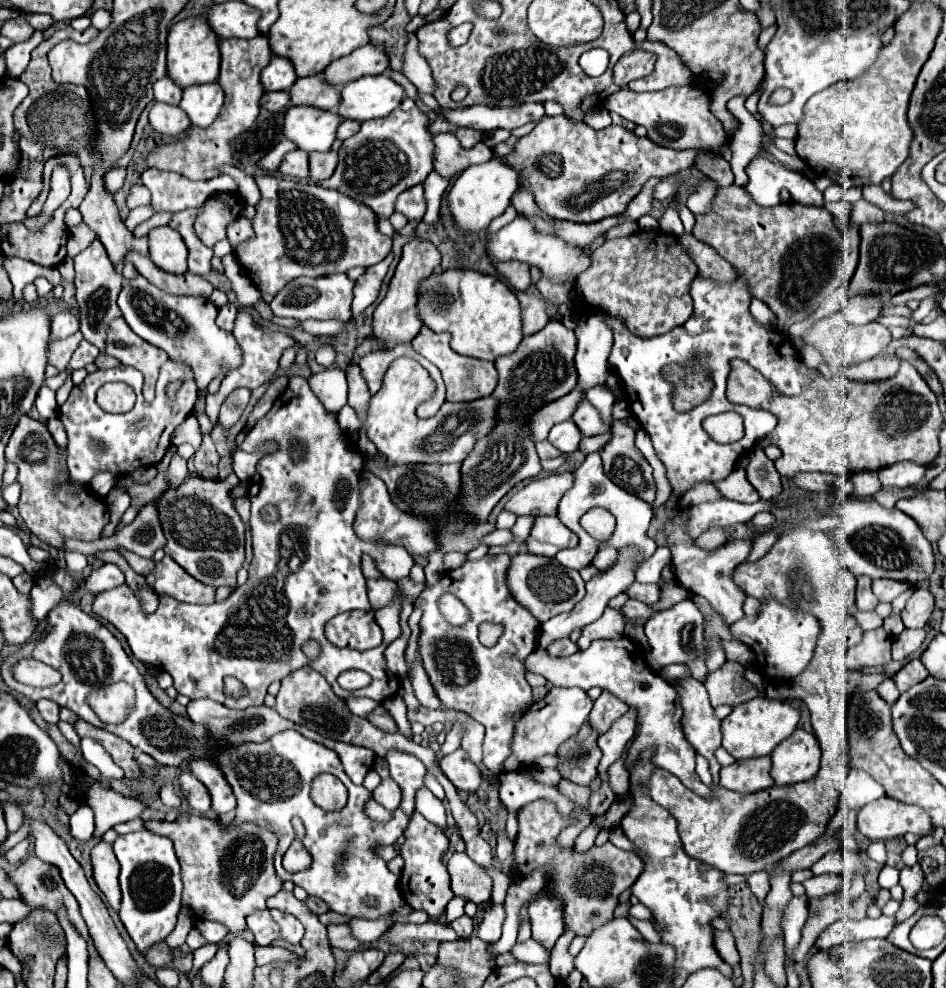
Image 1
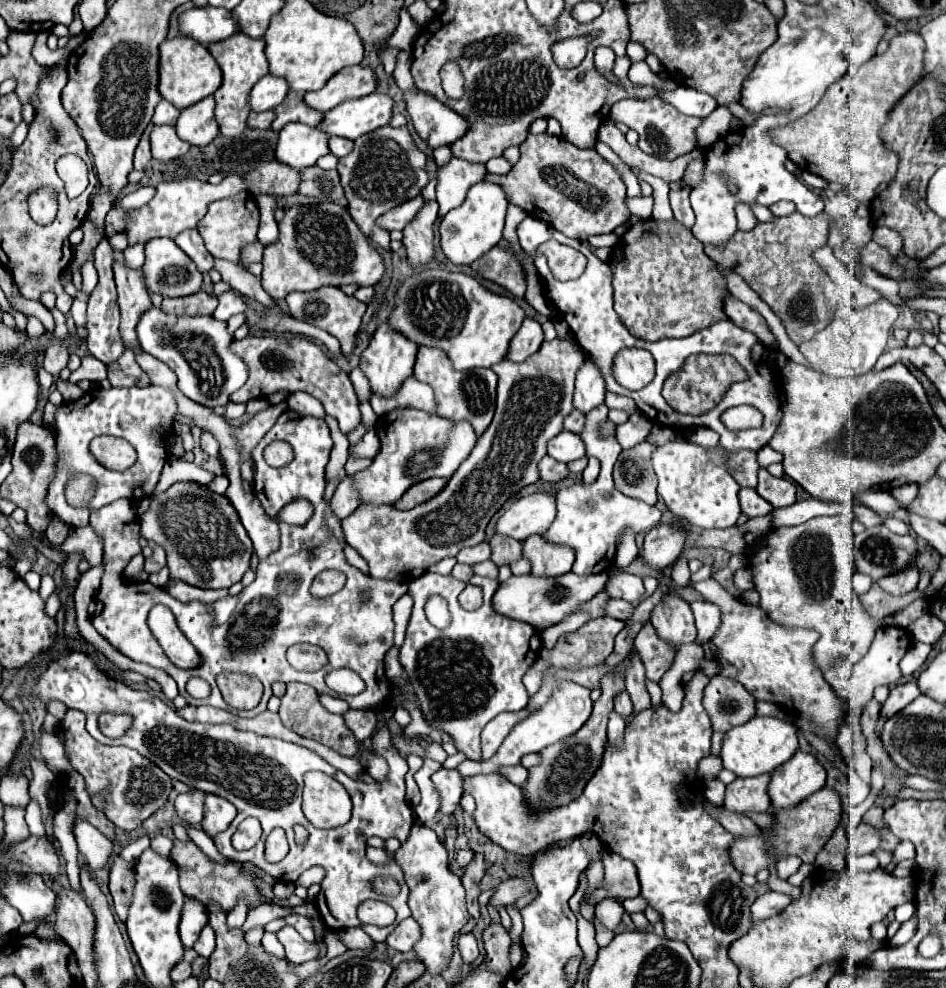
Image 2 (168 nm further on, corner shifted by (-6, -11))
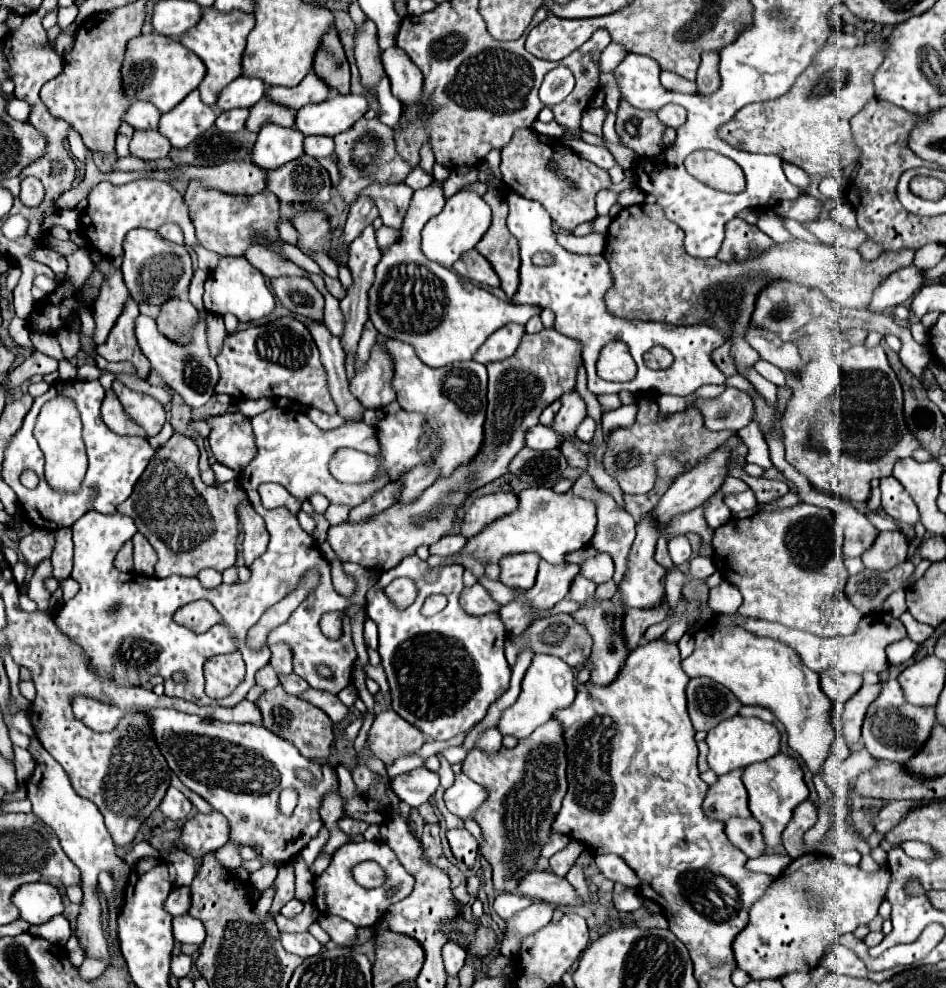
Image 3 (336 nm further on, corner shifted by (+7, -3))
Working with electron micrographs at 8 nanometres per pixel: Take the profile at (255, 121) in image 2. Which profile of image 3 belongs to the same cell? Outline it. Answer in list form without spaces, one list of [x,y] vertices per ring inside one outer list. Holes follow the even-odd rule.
[[[236,109],[236,111],[224,111],[216,119],[216,127],[224,133],[236,133],[244,129],[244,123],[248,119],[248,109]]]

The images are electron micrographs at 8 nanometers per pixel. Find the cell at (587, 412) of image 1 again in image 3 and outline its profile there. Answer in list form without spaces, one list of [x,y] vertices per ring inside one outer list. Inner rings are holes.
[[[560,399],[554,401],[552,405],[548,405],[548,407],[542,411],[542,415],[540,415],[540,423],[542,423],[542,425],[550,425],[552,419],[554,419],[554,415],[558,413],[560,407],[562,407],[562,401],[560,401]]]

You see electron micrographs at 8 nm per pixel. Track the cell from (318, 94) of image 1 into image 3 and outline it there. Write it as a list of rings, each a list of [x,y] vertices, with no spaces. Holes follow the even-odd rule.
[[[264,97],[256,103],[256,107],[250,107],[250,115],[246,119],[246,129],[252,133],[258,133],[260,127],[266,123],[274,123],[280,127],[294,127],[294,117],[296,117],[296,111],[292,111],[284,105],[276,105]]]

